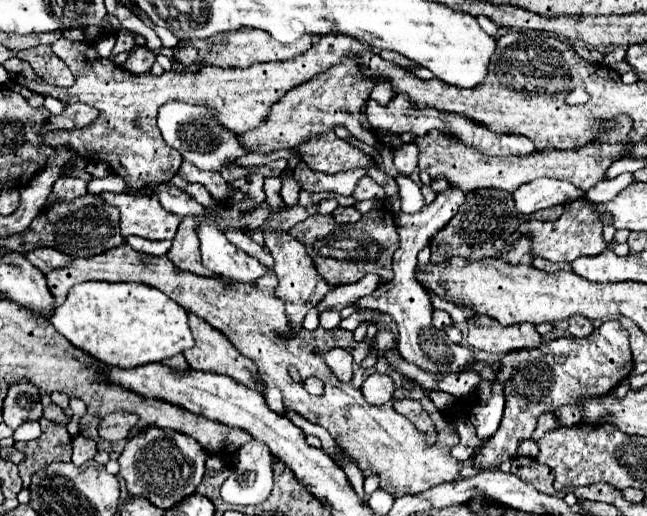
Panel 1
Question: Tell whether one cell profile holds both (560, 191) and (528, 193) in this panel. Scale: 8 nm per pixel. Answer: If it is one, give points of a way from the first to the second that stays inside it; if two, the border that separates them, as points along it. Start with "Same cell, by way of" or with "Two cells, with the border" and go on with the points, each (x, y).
Same cell, by way of (543, 191)

